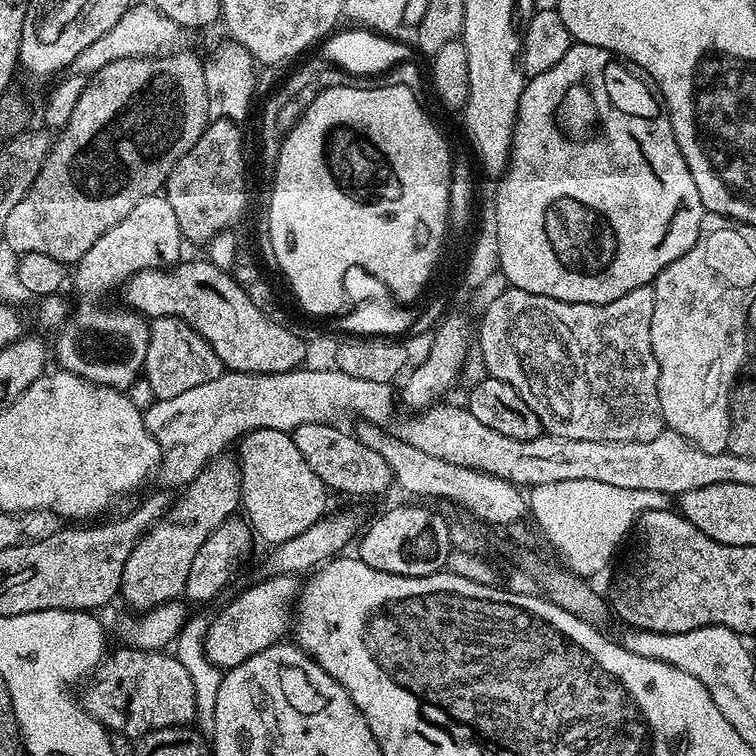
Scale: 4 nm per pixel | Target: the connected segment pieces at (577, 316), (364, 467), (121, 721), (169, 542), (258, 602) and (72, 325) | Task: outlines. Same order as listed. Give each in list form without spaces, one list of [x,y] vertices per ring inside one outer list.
[[[508,286],[502,294],[491,297],[484,308],[484,317],[480,320],[480,353],[479,359],[486,369],[488,376],[498,378],[514,390],[538,414],[540,427],[549,436],[561,436],[562,438],[578,438],[586,442],[650,442],[650,438],[658,438],[666,430],[662,406],[658,402],[658,374],[660,367],[654,358],[654,350],[650,342],[650,322],[654,318],[654,294],[652,288],[645,286],[638,290],[630,290],[622,298],[605,304],[575,304],[574,302],[562,302],[558,298],[546,298],[538,294],[530,294],[526,290]]]
[[[306,422],[293,428],[291,433],[294,446],[306,458],[310,470],[322,478],[325,488],[333,493],[341,492],[344,496],[380,496],[394,481],[386,458],[378,454],[378,450],[370,450],[358,442],[351,431],[343,432],[336,424],[322,422]]]
[[[124,646],[117,652],[109,651],[91,673],[91,680],[92,685],[82,695],[82,707],[109,733],[124,731],[131,738],[139,738],[154,730],[188,726],[196,719],[194,686],[190,682],[190,674],[186,674],[186,666],[182,666],[182,662],[178,662],[175,655],[167,651],[148,651],[131,646]]]
[[[228,454],[209,461],[204,469],[188,484],[180,496],[171,501],[162,519],[156,521],[134,546],[122,570],[119,595],[136,614],[150,611],[159,604],[175,601],[184,596],[186,577],[190,575],[190,562],[206,538],[222,522],[237,515],[240,503],[240,466]]]
[[[270,576],[260,578],[257,584],[249,586],[245,592],[240,592],[220,613],[215,617],[211,617],[208,625],[208,633],[204,639],[204,653],[206,658],[210,658],[210,662],[215,668],[227,670],[234,666],[242,666],[242,662],[246,662],[246,658],[250,658],[254,654],[258,654],[262,650],[266,650],[271,644],[281,643],[285,639],[284,636],[290,632],[290,605],[300,595],[302,587],[301,581],[294,576]]]
[[[84,304],[77,312],[75,309],[55,333],[56,360],[60,363],[57,365],[65,372],[108,388],[128,390],[136,379],[139,381],[144,371],[148,324],[145,317],[120,308]]]

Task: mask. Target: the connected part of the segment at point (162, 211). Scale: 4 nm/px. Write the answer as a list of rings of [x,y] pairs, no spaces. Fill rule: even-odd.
[[[157,194],[155,196],[147,196],[142,198],[142,202],[138,202],[138,206],[134,206],[134,210],[130,210],[130,214],[126,214],[126,218],[122,218],[122,222],[118,222],[118,226],[114,226],[110,230],[106,230],[106,234],[102,234],[102,238],[98,238],[98,242],[94,242],[94,246],[90,246],[90,250],[86,250],[86,254],[82,254],[82,258],[76,261],[74,265],[74,280],[76,276],[76,288],[80,292],[108,292],[111,288],[119,289],[130,277],[139,272],[145,272],[147,268],[171,268],[173,264],[181,259],[180,244],[182,245],[182,237],[180,235],[180,227],[178,226],[178,218],[174,218],[174,210],[170,207],[167,196]]]

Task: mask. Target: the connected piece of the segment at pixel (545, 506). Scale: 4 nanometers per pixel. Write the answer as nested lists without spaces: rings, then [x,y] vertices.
[[[589,480],[537,484],[526,499],[531,519],[536,519],[553,550],[564,559],[563,567],[579,578],[589,578],[611,562],[612,551],[628,531],[633,531],[640,515],[670,504],[670,497],[658,490],[622,490],[622,486]]]

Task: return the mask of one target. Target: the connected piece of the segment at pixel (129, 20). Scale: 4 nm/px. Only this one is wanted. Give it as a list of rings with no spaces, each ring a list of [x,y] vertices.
[[[136,2],[126,10],[126,14],[122,14],[122,18],[118,18],[118,22],[114,22],[114,26],[110,26],[110,30],[106,30],[106,34],[102,34],[102,38],[96,39],[91,46],[86,46],[86,50],[82,50],[78,58],[74,58],[70,68],[76,74],[91,74],[102,70],[102,66],[118,62],[122,58],[168,56],[185,47],[184,36],[185,29],[170,18],[166,18],[151,3]]]

